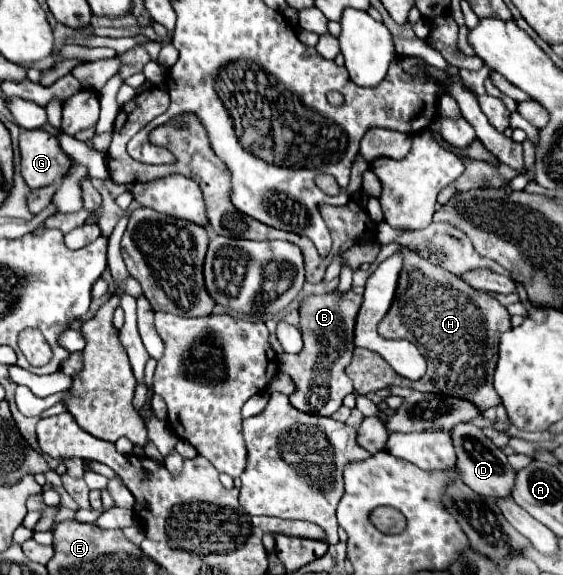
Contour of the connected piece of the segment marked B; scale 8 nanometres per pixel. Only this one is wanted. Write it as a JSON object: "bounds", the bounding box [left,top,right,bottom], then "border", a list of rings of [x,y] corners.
{"bounds":[279,290,363,416],"border":[[[331,290],[317,296],[305,296],[301,300],[299,320],[303,334],[303,350],[299,354],[283,354],[279,360],[281,370],[289,376],[295,376],[297,390],[289,396],[289,400],[297,410],[307,414],[331,416],[341,408],[343,398],[355,392],[353,382],[347,378],[347,374],[343,374],[343,370],[351,362],[351,354],[355,350],[353,330],[361,302],[363,298],[353,290]]]}

